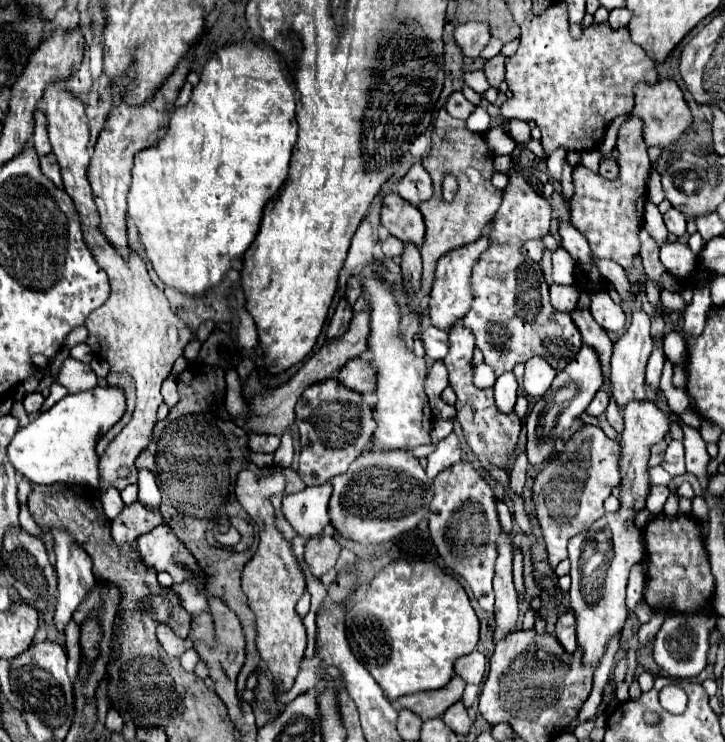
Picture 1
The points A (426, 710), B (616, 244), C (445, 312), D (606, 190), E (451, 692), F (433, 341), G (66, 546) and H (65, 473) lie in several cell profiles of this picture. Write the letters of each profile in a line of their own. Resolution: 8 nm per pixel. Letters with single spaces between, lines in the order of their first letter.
A E
B D
C
F
G
H

